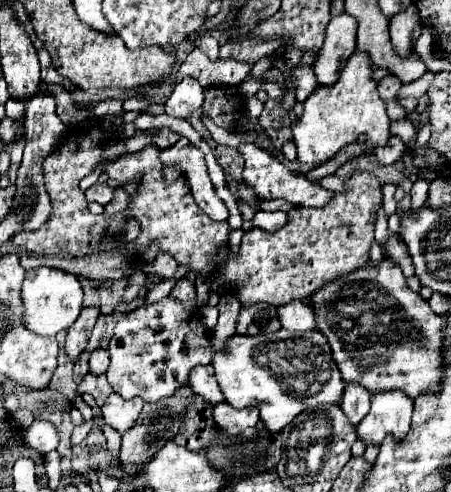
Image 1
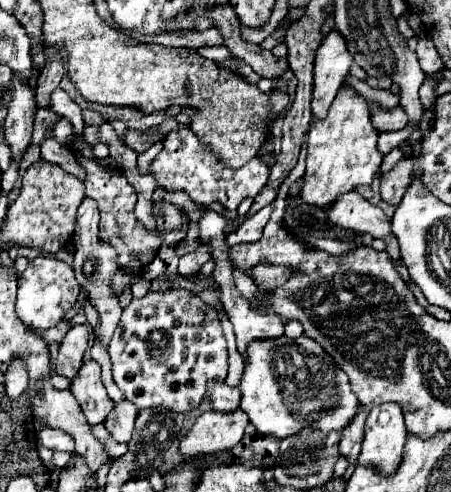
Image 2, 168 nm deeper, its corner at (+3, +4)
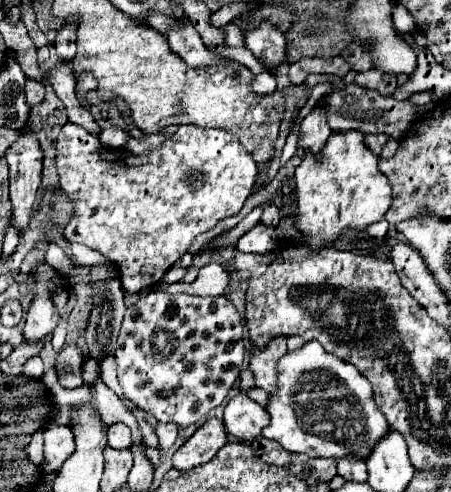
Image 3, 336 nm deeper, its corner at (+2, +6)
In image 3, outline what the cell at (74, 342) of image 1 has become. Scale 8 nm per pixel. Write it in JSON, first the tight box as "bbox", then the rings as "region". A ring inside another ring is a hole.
{"bbox":[54,344,82,388],"region":[[[76,344],[64,346],[58,352],[54,370],[58,374],[58,382],[66,388],[78,388],[82,384],[82,350]]]}

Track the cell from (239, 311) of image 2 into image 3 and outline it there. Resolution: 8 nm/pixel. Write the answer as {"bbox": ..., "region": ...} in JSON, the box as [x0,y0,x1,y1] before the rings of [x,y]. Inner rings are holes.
{"bbox":[250,336,286,394],"region":[[[276,336],[264,350],[250,352],[250,370],[254,372],[256,386],[274,394],[276,392],[276,362],[286,354],[286,338]]]}

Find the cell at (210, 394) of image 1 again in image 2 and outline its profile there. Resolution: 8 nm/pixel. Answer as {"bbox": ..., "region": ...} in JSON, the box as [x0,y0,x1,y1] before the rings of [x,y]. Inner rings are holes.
{"bbox":[207,382,241,412],"region":[[[209,382],[209,390],[207,390],[207,398],[213,410],[217,412],[233,412],[237,410],[241,392],[237,388],[225,386],[225,382]]]}

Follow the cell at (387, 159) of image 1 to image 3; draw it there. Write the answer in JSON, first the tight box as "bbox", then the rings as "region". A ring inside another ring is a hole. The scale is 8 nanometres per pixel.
{"bbox":[364,134,388,156],"region":[[[364,134],[364,144],[366,144],[376,156],[380,156],[380,150],[382,150],[382,146],[386,144],[386,140],[388,140],[386,134]]]}

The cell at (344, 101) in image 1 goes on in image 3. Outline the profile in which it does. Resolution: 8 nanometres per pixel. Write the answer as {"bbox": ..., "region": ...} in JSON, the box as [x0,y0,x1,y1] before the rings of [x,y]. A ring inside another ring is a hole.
{"bbox":[294,132,392,250],"region":[[[334,132],[326,142],[322,160],[316,160],[310,152],[306,154],[302,164],[296,168],[296,200],[298,214],[294,226],[306,238],[304,244],[312,250],[332,248],[346,230],[366,230],[372,222],[380,222],[392,204],[390,182],[378,170],[378,156],[372,154],[362,142],[362,132]]]}

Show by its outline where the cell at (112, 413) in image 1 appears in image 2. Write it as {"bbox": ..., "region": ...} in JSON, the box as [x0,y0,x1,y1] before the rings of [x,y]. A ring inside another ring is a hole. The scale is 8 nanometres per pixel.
{"bbox":[105,400,139,442],"region":[[[121,400],[113,406],[113,410],[105,420],[105,428],[117,442],[129,442],[137,412],[139,412],[137,406],[133,406],[129,400]]]}

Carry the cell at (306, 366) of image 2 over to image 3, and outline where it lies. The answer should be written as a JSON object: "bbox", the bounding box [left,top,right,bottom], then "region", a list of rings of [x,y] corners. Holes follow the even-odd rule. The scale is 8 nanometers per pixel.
{"bbox":[262,342,390,460],"region":[[[306,342],[300,350],[288,352],[278,360],[278,392],[270,396],[266,410],[270,414],[270,424],[264,428],[262,436],[278,442],[286,452],[306,454],[310,458],[340,460],[342,456],[350,456],[366,460],[374,450],[374,444],[390,430],[386,416],[382,416],[380,408],[374,404],[372,384],[358,372],[358,368],[338,360],[338,356],[326,352],[318,342]]]}

